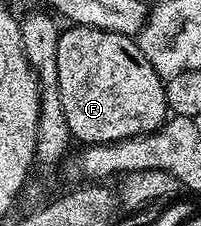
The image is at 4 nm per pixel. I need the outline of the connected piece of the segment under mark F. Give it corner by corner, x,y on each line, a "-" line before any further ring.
69,25
59,37
57,54
57,88
59,101
63,101
63,117
67,117
67,129
74,140
81,145
95,143
118,143
136,135
146,135
165,124
165,83
162,76
147,61
143,49
131,35
120,35
94,27

